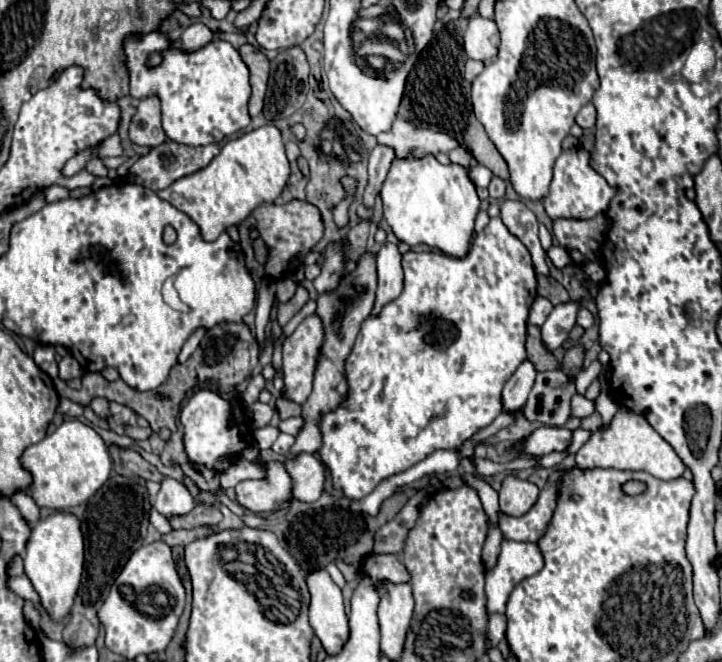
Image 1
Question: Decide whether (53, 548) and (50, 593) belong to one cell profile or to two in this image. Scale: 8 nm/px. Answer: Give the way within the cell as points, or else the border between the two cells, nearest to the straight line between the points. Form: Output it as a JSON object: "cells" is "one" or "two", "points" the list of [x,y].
{"cells":"one","points":[[56,571]]}

